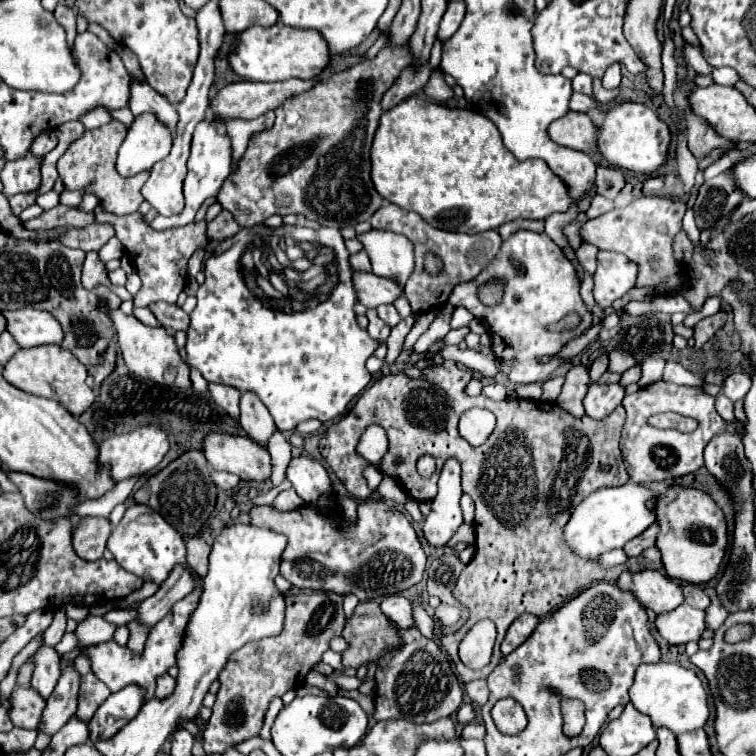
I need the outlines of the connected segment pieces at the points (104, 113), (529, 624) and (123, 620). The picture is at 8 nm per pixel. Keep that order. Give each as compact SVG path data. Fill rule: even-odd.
M95 108L87 116L81 116L79 120L85 124L85 128L91 130L91 128L99 128L99 126L107 124L111 120L111 116L109 116L109 110L107 108Z
M523 614L523 616L519 616L519 618L509 626L507 636L505 636L503 644L501 644L501 652L507 656L507 654L511 654L515 648L519 648L519 646L531 636L531 632L535 630L535 624L537 624L537 622L539 622L539 618L533 616L533 614Z
M115 608L115 610L109 610L107 614L103 614L103 618L115 626L121 626L121 624L127 624L131 620L135 620L135 610L123 610L123 608Z

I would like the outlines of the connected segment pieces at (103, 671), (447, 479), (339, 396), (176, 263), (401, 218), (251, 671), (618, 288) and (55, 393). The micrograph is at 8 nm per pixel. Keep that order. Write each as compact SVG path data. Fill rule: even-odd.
M193 574L193 578L195 578L195 590L189 596L185 596L183 600L179 600L169 610L169 614L159 624L155 624L155 628L151 628L151 632L147 636L147 642L145 642L145 650L143 650L141 656L133 654L129 648L119 646L115 640L109 640L109 642L85 648L85 652L91 656L95 674L99 676L99 680L103 680L109 686L111 692L119 692L127 684L139 684L139 686L143 686L147 690L147 700L153 698L157 676L161 676L163 672L167 672L169 666L177 664L175 654L179 650L179 640L183 640L183 628L187 626L187 620L195 612L195 608L199 604L199 598L201 598L201 592L203 592L203 588L199 584L201 578L199 578L199 574Z
M447 460L447 464L443 466L443 472L439 476L439 494L431 502L431 512L427 514L427 518L423 522L423 534L433 546L445 546L449 542L449 538L457 532L457 528L463 524L463 514L461 514L461 506L459 506L461 496L463 496L461 464L457 460Z
M265 224L249 228L249 234L235 234L221 254L211 254L203 264L205 282L197 290L197 306L189 314L191 324L187 330L187 364L197 368L207 382L219 382L233 386L241 392L255 392L269 408L277 428L281 432L295 430L295 426L303 420L317 418L321 422L329 422L341 416L349 402L365 390L371 380L371 374L365 368L367 358L375 352L377 344L367 336L367 332L357 324L353 306L359 302L357 292L353 288L353 268L349 264L349 252L343 244L341 232L337 228L319 228L309 230L301 226L281 226L275 234L293 238L295 242L313 242L321 246L329 246L335 252L337 260L337 276L339 282L333 288L331 296L325 302L319 302L301 312L287 312L283 308L275 308L275 288L269 282L269 268L263 266L263 242L265 236L271 234Z
M103 206L95 208L95 220L97 222L111 222L115 226L117 238L125 246L127 254L131 256L131 260L133 260L133 264L137 268L139 278L143 280L141 290L133 298L135 306L149 306L149 304L159 302L159 300L175 304L177 296L183 292L183 286L185 286L187 260L191 258L191 254L197 248L201 248L201 246L205 246L209 242L205 222L187 224L183 228L169 228L169 230L163 230L163 232L155 232L153 228L149 228L147 222L137 220L135 214L111 216L111 212L103 210Z
M383 200L381 208L371 216L371 226L403 234L411 240L411 244L415 248L415 268L413 268L411 280L407 280L407 284L405 284L405 296L415 314L425 314L433 308L441 308L449 300L449 294L453 292L455 284L475 278L481 272L481 268L493 260L493 256L499 252L499 248L503 244L497 230L487 230L487 232L473 234L473 236L437 230L431 224L427 224L417 212L407 212L407 210L395 208L395 204L391 204L387 200ZM429 252L437 254L439 260L443 262L443 270L437 276L429 276L425 270L425 256Z
M301 592L287 594L285 602L287 616L283 632L275 638L259 640L255 644L243 646L239 652L233 652L227 668L223 668L219 674L221 688L213 704L213 714L203 732L203 748L207 754L223 754L237 742L259 736L269 702L275 696L281 698L285 692L299 688L305 682L307 672L313 670L313 666L321 662L323 652L329 650L331 638L341 636L345 626L341 594Z
M605 250L599 252L599 256L597 256L597 270L593 274L593 280L595 280L595 288L593 288L595 302L601 308L609 308L617 298L621 298L623 294L627 294L635 286L637 274L639 274L639 266L635 262L631 262L625 254L605 252Z
M57 344L49 346L37 346L37 348L21 348L5 366L5 378L9 384L15 388L27 392L27 394L37 394L37 396L47 396L57 400L61 406L65 406L73 416L81 416L93 402L95 394L93 390L85 384L87 378L87 368L65 348Z

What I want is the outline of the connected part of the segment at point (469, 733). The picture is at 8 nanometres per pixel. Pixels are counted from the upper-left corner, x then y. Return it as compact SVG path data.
M469 722L469 724L463 728L461 736L463 736L463 738L479 738L479 740L481 740L481 738L485 736L485 728L483 728L481 722Z

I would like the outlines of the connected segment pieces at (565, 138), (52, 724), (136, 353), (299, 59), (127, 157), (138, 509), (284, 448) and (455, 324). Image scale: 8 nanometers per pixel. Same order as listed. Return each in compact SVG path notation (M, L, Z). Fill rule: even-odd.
M569 112L567 116L555 120L549 128L551 140L571 150L591 152L597 148L597 126L589 118L589 114Z
M73 664L65 666L55 686L55 692L47 698L47 708L43 710L43 724L39 726L41 732L53 736L77 712L79 684L81 684L81 674L75 670L75 666Z
M113 310L109 312L115 332L117 332L117 340L119 340L119 348L123 354L123 360L127 364L127 368L145 380L151 380L155 384L163 384L163 386L177 386L177 388L191 388L191 380L189 380L189 366L185 364L185 360L179 356L179 350L175 346L173 336L157 326L145 326L143 322L139 322L135 316L127 316L121 310Z
M277 24L275 28L249 28L241 34L241 44L229 54L229 64L235 74L257 82L281 82L291 78L313 80L331 62L333 52L325 38L313 28L289 28Z
M153 114L135 116L127 138L119 148L117 172L121 176L135 176L151 170L155 162L163 160L173 144L173 132Z
M133 504L127 508L123 520L113 528L111 538L107 542L107 548L113 552L115 560L131 574L137 574L143 580L151 580L151 582L165 582L169 572L177 566L177 564L187 564L185 558L185 542L179 536L179 532L175 532L175 528L171 528L163 516L159 516L159 512L145 508L143 504Z
M275 430L275 436L271 436L271 442L267 446L271 458L273 458L273 468L271 481L274 487L279 486L286 478L287 466L291 460L291 444L285 440L285 436Z
M455 308L453 312L453 322L451 322L451 329L461 328L461 326L467 326L475 316L467 310L467 308Z

